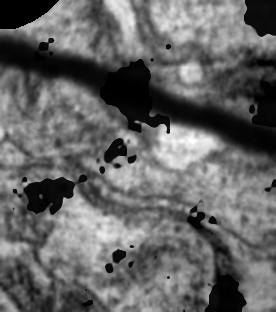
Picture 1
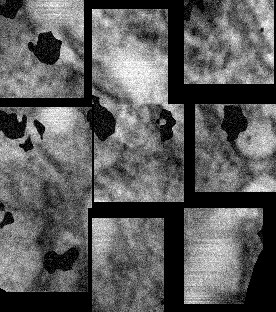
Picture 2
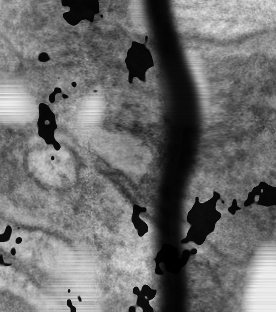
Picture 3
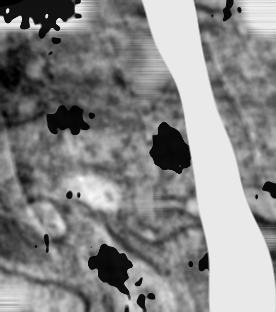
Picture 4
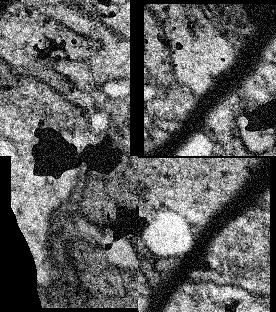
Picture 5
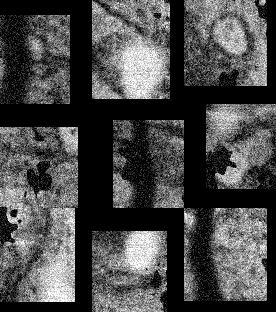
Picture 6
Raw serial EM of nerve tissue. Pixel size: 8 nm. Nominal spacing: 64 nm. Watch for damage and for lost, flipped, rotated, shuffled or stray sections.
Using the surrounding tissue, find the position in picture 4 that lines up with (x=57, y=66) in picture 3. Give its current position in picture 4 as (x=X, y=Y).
(x=34, y=118)

